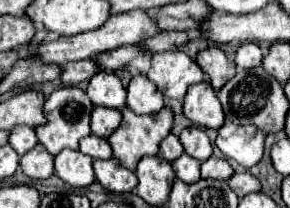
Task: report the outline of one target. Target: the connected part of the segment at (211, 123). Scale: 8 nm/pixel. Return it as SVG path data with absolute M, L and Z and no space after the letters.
M201 81L189 87L183 99L183 113L195 125L209 127L209 129L219 129L225 119L221 103L209 81Z

